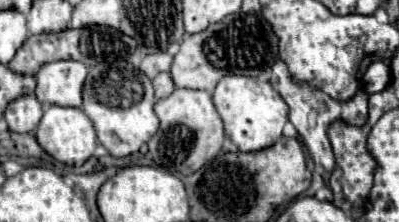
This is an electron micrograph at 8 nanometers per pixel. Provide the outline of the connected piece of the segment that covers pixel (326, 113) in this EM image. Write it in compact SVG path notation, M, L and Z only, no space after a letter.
M275 60L271 66L271 86L281 94L281 98L289 104L289 122L297 128L303 144L307 146L311 158L315 164L321 164L325 170L333 170L335 166L335 154L327 136L327 130L333 122L343 120L347 124L365 124L367 122L367 94L363 90L357 92L357 98L353 102L333 102L327 94L321 94L321 90L313 90L311 86L297 86L291 82L287 74L287 66L283 60Z

